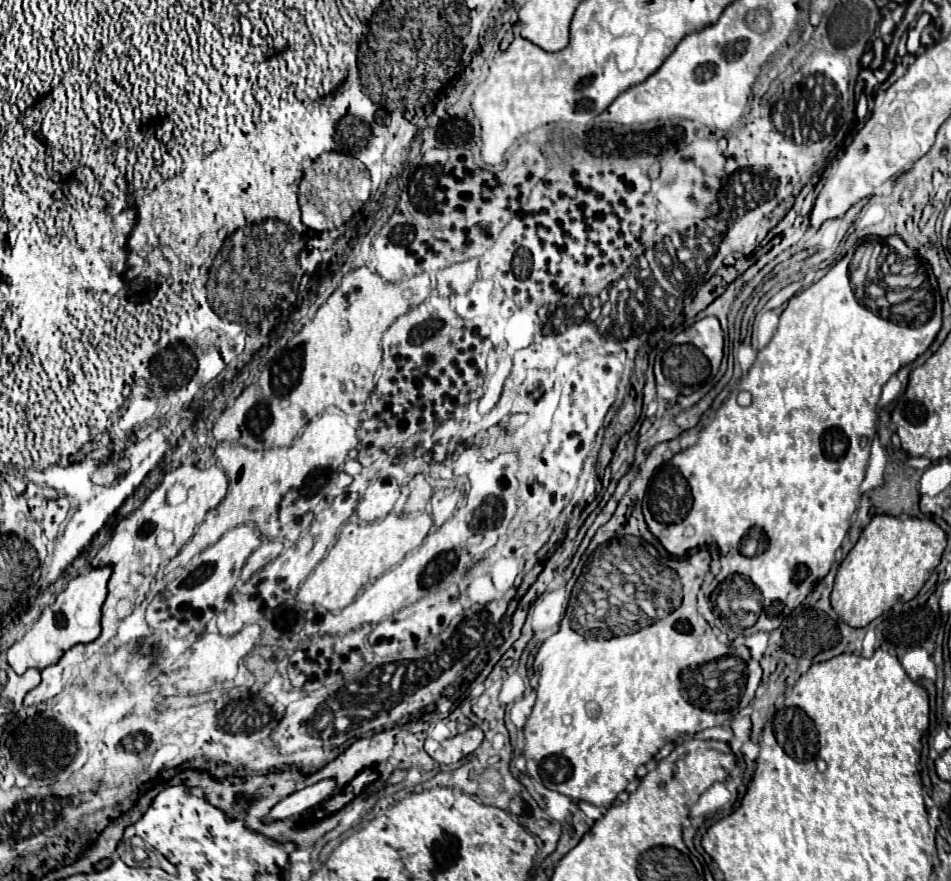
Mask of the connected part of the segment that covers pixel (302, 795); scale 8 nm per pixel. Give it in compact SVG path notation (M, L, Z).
M325 779L319 781L311 787L305 787L301 791L291 793L289 797L285 797L281 803L277 803L263 819L263 823L273 823L273 821L283 821L289 817L297 817L303 815L305 811L317 807L323 799L327 799L335 789L335 781L333 779Z

